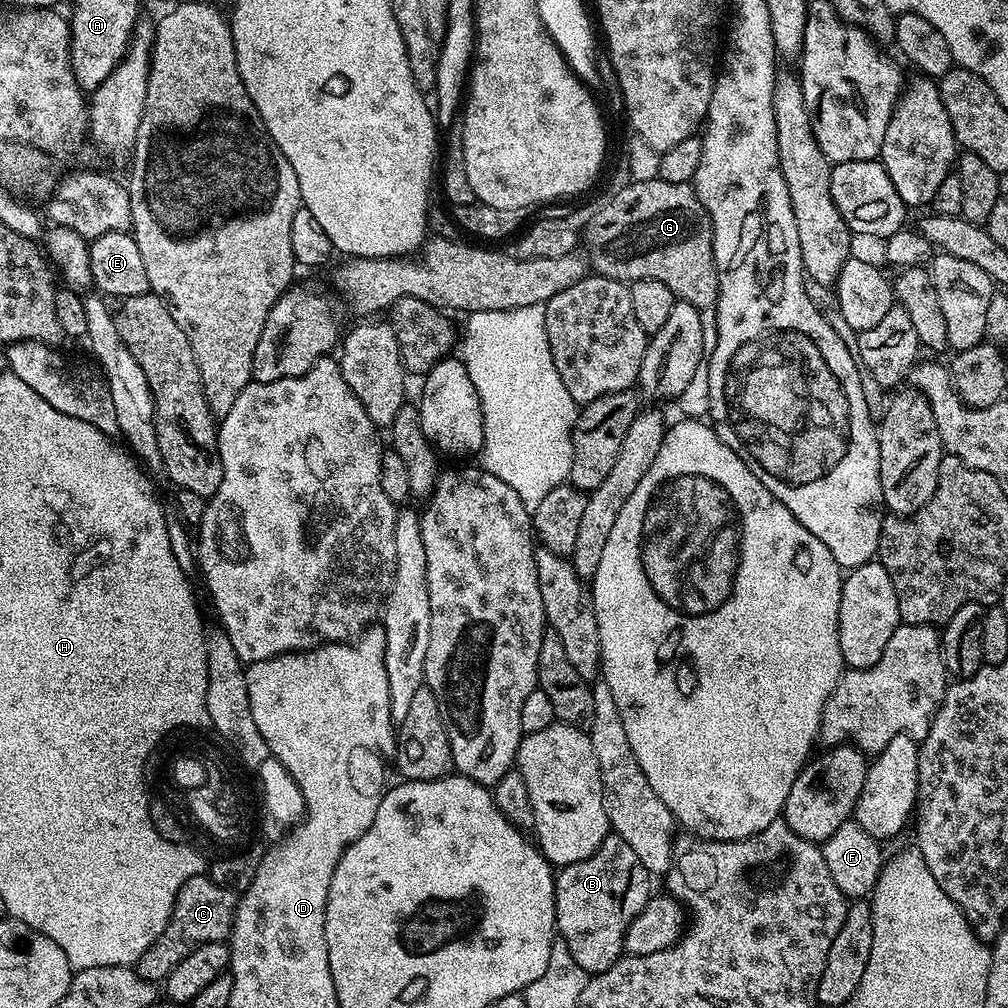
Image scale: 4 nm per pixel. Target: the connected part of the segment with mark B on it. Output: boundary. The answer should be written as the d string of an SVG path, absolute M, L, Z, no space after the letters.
M609 834L602 842L602 846L598 846L598 850L590 854L590 858L582 858L582 862L563 865L555 873L555 878L556 931L559 939L564 941L566 950L570 950L574 962L578 962L578 966L582 966L584 972L595 974L610 970L610 966L614 966L622 958L624 939L630 922L638 918L638 914L653 895L653 877L646 870L646 866L642 866L638 854L634 854L634 850L625 839Z

